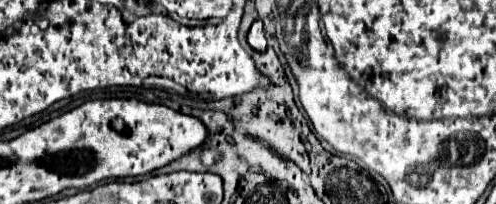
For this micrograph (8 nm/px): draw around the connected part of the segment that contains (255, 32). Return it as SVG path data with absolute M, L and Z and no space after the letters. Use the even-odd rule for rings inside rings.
M255 21L249 29L249 35L247 35L247 41L249 45L255 49L255 51L265 51L267 49L267 37L263 33L263 23L261 21Z

